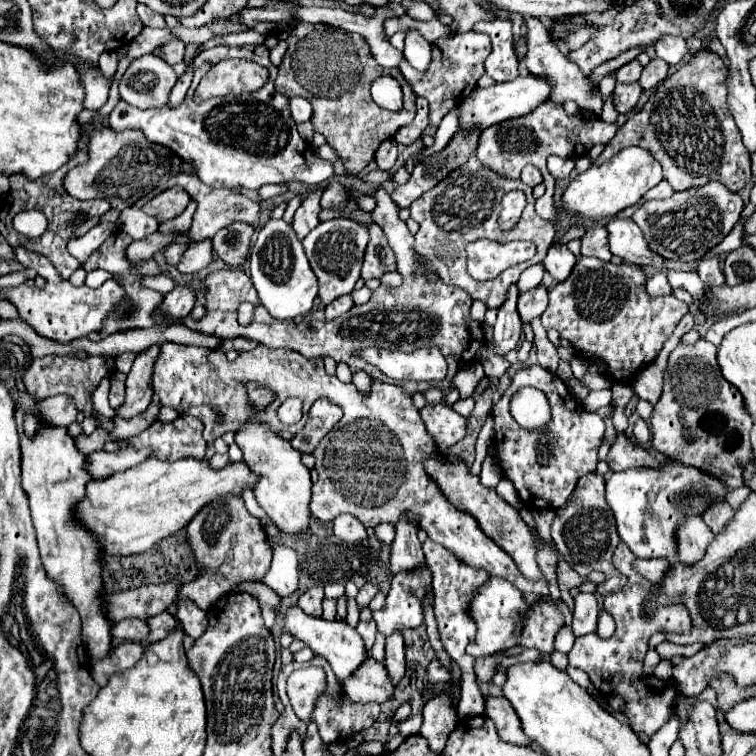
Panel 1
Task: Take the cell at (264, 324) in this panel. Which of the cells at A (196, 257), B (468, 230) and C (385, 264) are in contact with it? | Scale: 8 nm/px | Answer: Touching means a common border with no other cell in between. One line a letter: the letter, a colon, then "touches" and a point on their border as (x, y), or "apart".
A: apart
B: touches (459, 287)
C: touches (388, 244)

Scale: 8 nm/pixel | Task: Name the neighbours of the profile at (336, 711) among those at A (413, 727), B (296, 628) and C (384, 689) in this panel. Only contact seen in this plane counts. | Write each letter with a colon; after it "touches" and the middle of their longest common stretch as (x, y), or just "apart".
A: apart
B: touches (330, 666)
C: touches (356, 701)

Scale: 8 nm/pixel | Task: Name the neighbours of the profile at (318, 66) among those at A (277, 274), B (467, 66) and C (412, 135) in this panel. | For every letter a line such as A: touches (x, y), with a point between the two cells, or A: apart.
A: apart
B: touches (407, 81)
C: touches (411, 120)

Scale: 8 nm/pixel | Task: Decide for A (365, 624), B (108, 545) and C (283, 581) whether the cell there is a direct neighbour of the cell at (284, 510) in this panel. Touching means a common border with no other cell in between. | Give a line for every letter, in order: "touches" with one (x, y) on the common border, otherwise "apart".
A: apart
B: touches (253, 471)
C: touches (275, 525)

